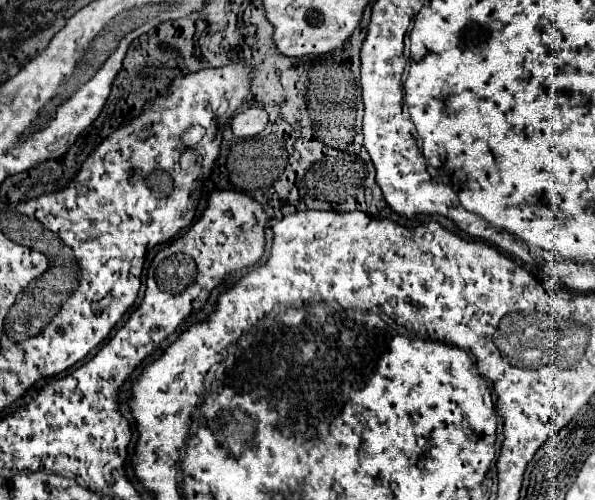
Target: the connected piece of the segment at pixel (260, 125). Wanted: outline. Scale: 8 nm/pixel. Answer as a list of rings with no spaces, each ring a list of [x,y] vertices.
[[[248,107],[235,114],[229,126],[237,137],[253,137],[255,131],[263,131],[269,123],[269,115],[261,107]]]

